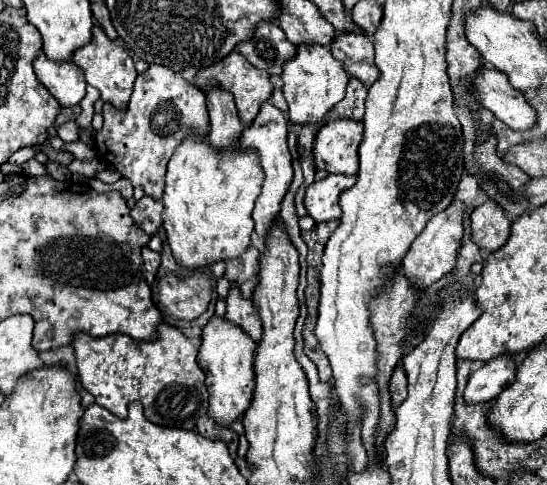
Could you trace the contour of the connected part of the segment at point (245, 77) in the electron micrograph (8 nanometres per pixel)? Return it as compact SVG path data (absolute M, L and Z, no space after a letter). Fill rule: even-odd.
M232 52L230 56L226 56L224 60L204 68L204 70L198 70L196 76L192 78L192 84L196 88L200 88L202 92L210 90L210 88L222 88L222 90L228 90L234 94L234 100L236 100L236 108L238 108L238 114L240 114L240 120L250 126L252 124L252 118L256 118L256 110L260 110L260 102L268 100L272 96L272 84L270 84L270 78L262 72L262 70L256 70L250 62L246 62L242 58L240 52Z

